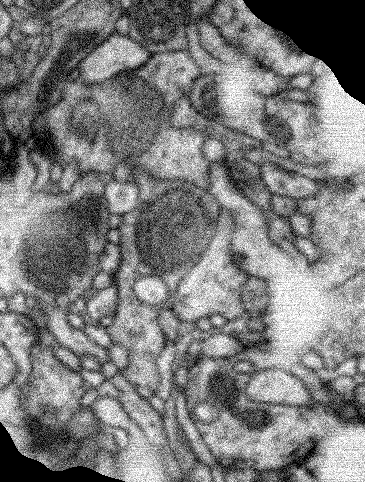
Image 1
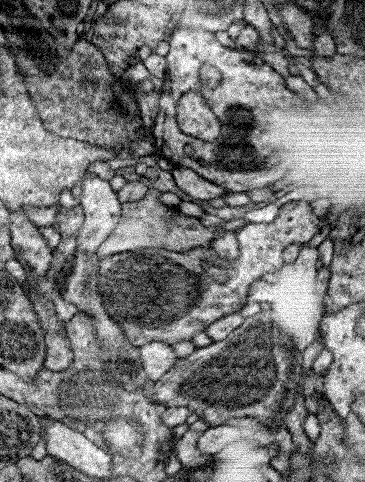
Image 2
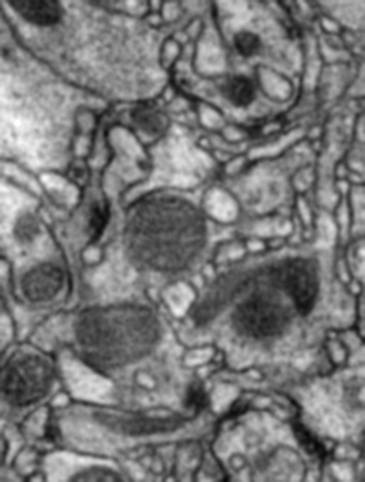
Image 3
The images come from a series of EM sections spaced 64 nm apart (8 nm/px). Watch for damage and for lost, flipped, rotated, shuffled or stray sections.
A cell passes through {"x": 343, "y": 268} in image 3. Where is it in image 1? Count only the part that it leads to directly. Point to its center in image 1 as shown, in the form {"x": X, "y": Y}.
{"x": 16, "y": 300}

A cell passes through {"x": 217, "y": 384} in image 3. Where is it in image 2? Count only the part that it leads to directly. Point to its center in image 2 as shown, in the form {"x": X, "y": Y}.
{"x": 216, "y": 438}

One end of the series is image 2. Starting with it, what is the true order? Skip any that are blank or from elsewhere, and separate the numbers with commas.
2, 1, 3

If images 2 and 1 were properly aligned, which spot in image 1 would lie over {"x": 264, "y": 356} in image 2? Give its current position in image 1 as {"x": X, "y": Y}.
{"x": 52, "y": 258}

